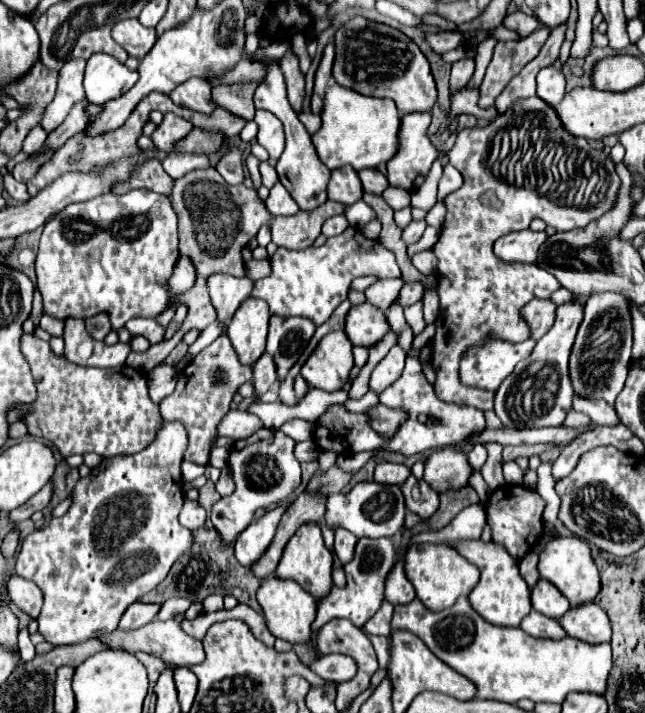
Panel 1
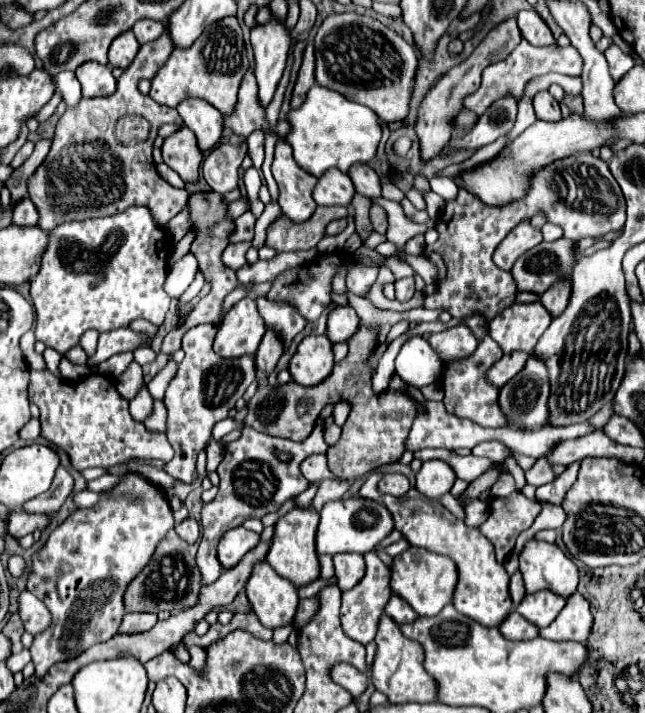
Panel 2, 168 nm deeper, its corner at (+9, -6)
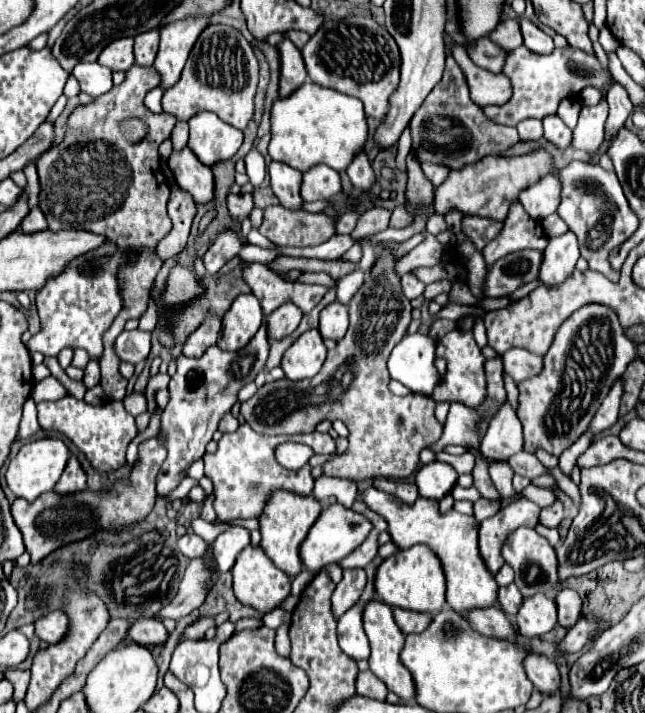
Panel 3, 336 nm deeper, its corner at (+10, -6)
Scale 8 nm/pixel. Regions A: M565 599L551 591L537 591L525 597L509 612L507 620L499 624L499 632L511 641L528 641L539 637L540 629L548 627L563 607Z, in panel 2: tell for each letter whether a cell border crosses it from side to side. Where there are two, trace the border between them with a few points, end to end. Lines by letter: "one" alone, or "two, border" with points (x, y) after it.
A: two, border (514, 611), (516, 610), (539, 629)

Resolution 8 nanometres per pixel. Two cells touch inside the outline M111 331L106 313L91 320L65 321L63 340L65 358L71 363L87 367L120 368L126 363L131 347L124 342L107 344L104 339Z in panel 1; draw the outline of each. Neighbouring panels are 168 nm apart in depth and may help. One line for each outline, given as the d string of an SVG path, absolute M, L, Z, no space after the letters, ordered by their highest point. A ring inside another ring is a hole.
M102 313L99 316L94 316L91 320L85 321L88 334L97 341L104 342L104 339L111 331L111 324L109 324L109 318L106 313Z
M81 320L65 321L63 340L65 358L87 367L120 368L131 351L130 345L121 341L110 345L94 340Z

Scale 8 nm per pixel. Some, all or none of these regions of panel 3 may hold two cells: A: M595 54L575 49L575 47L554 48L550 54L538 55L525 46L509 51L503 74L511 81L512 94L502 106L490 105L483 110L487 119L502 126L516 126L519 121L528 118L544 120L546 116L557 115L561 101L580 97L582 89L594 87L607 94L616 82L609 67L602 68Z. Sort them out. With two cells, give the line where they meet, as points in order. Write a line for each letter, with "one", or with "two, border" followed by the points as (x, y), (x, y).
A: one

